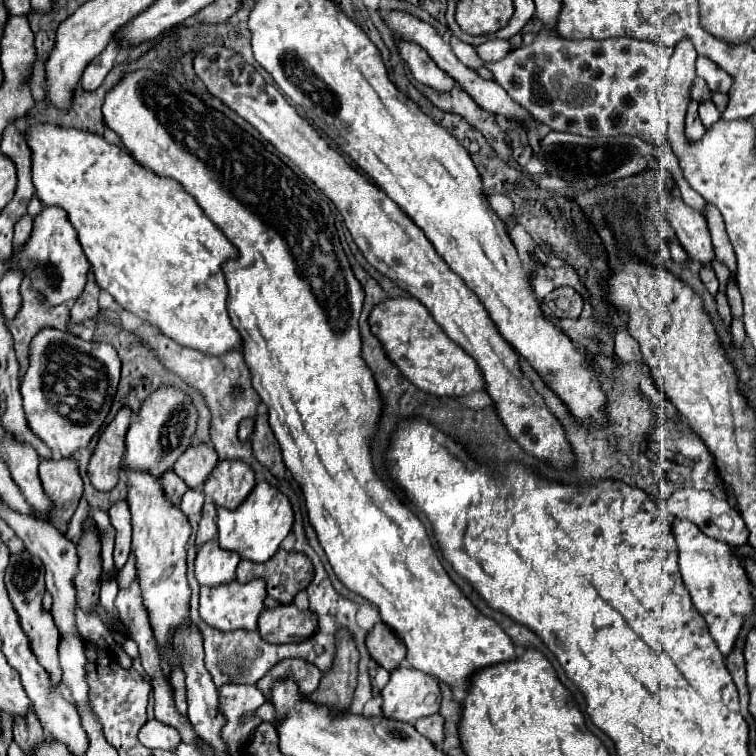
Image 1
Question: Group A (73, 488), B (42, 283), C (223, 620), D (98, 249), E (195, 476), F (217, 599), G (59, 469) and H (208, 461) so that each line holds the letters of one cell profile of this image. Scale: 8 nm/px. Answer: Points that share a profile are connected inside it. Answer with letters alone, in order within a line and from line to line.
A G
B
C F
D
E H

